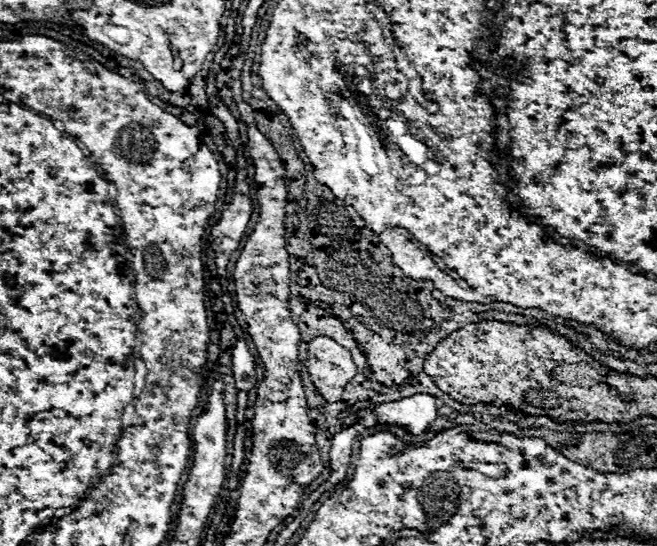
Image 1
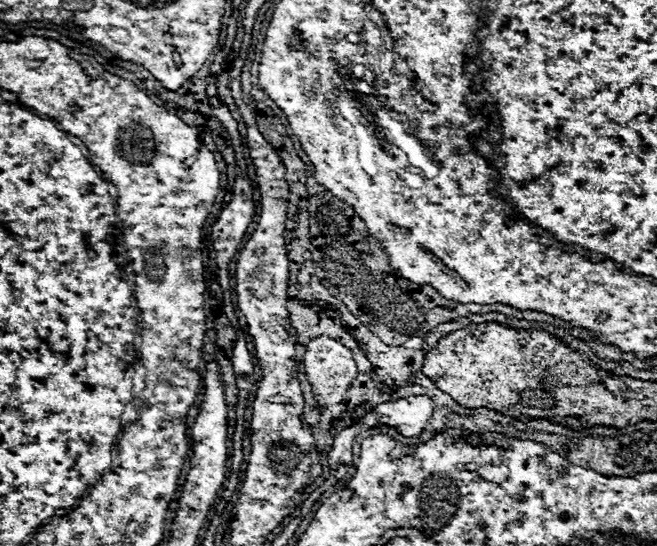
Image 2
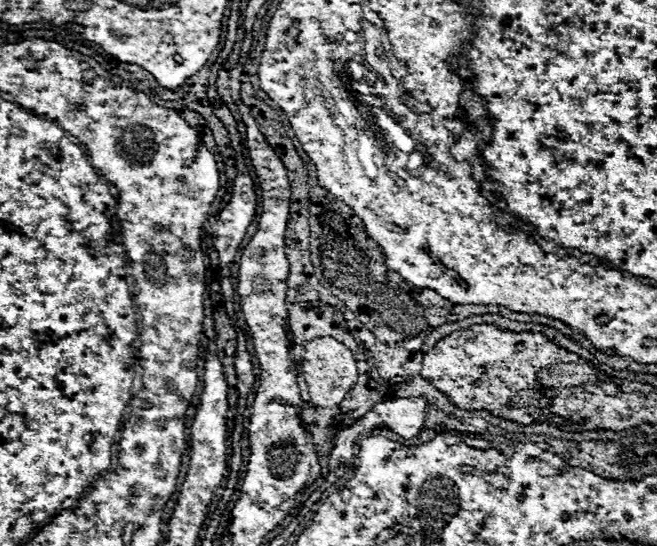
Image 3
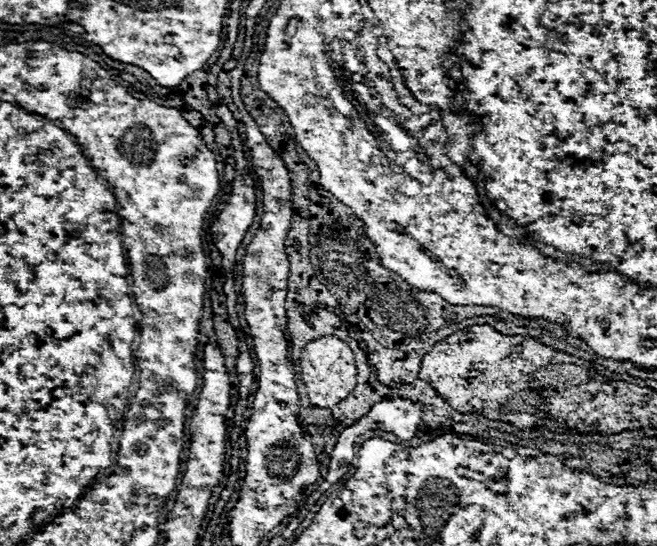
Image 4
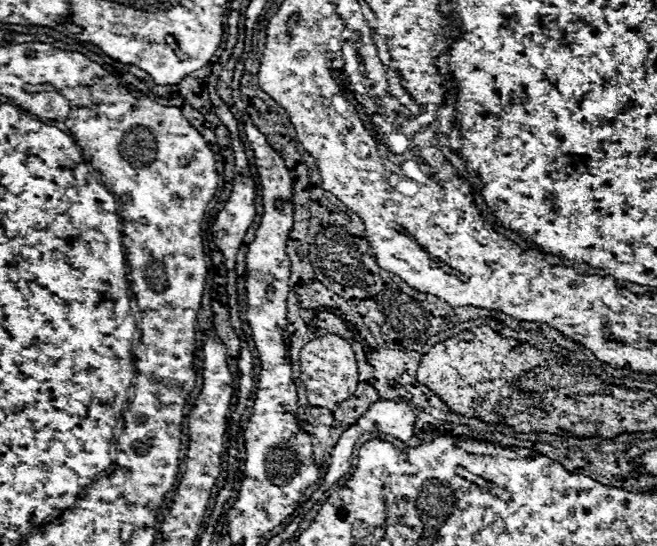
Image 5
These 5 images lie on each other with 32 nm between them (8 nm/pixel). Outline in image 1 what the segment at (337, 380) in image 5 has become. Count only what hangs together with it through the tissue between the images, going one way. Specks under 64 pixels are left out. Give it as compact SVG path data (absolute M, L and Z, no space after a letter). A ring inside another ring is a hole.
M316 336L310 340L306 370L310 374L310 382L326 404L340 402L346 384L356 376L356 364L350 350L328 336Z

